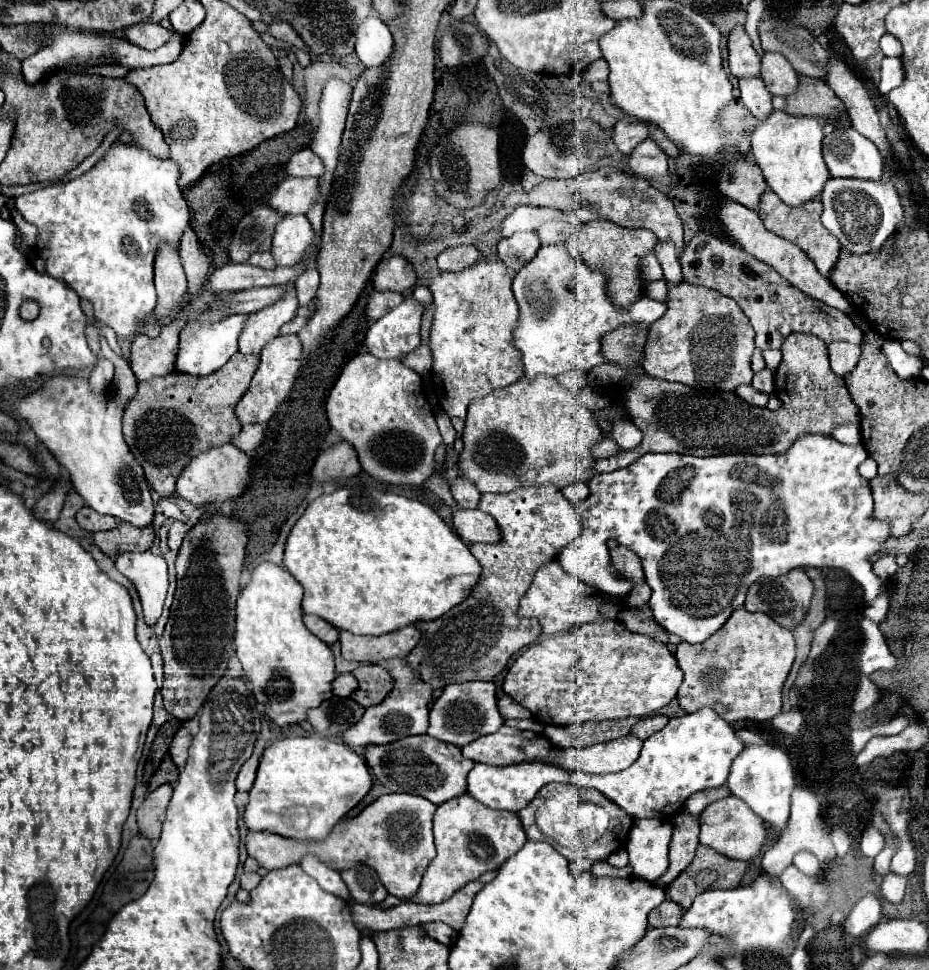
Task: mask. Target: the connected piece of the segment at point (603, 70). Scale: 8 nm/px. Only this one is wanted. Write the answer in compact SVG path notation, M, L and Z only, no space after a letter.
M596 59L594 63L588 65L586 73L584 73L584 81L586 83L594 83L594 81L606 81L608 79L608 65L604 59Z

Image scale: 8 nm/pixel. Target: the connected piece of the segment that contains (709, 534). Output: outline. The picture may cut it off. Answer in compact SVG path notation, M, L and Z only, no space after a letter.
M802 435L782 455L718 455L718 457L692 457L692 455L678 455L678 453L674 453L674 455L662 455L662 453L642 455L636 463L628 465L626 469L618 469L612 473L600 473L588 481L590 497L576 505L580 521L582 521L582 533L566 549L562 549L562 553L558 553L560 567L564 567L568 573L576 575L580 581L586 581L586 585L590 585L602 593L612 597L625 597L633 588L631 581L620 577L616 570L608 565L608 539L618 541L620 545L632 549L642 559L646 583L652 587L652 599L648 601L648 605L652 609L656 623L660 623L668 633L678 635L682 641L702 643L704 639L714 635L726 623L726 619L732 615L732 611L736 607L742 607L748 585L752 585L758 577L778 577L778 575L784 575L798 567L842 569L842 571L850 573L856 583L858 583L858 577L876 577L872 573L870 559L886 547L886 541L890 539L890 523L874 517L874 501L872 501L868 479L864 479L858 473L858 467L866 457L868 457L868 453L862 443L844 445L844 443L836 441L834 437L824 437L824 435Z

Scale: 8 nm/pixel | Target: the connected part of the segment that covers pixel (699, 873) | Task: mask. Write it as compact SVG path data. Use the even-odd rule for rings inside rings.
M698 845L694 861L664 891L666 891L666 897L670 901L676 901L682 909L688 909L692 905L694 897L700 895L700 893L704 893L704 891L712 891L712 889L734 889L734 887L738 887L740 881L742 881L744 871L746 871L746 867L748 867L748 863L744 863L744 861L734 861L734 859L722 857L714 849Z

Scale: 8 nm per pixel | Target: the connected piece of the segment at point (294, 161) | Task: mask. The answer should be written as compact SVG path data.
M300 149L288 159L286 173L290 177L318 177L318 173L322 173L322 161L318 161L310 149Z

